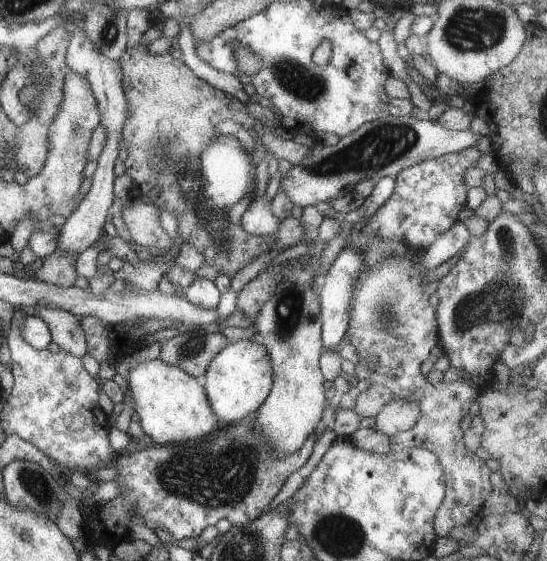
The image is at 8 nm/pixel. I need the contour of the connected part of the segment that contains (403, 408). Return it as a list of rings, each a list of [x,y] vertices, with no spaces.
[[[397,398],[390,401],[376,416],[375,431],[387,437],[408,431],[419,421],[421,408],[417,401]]]

